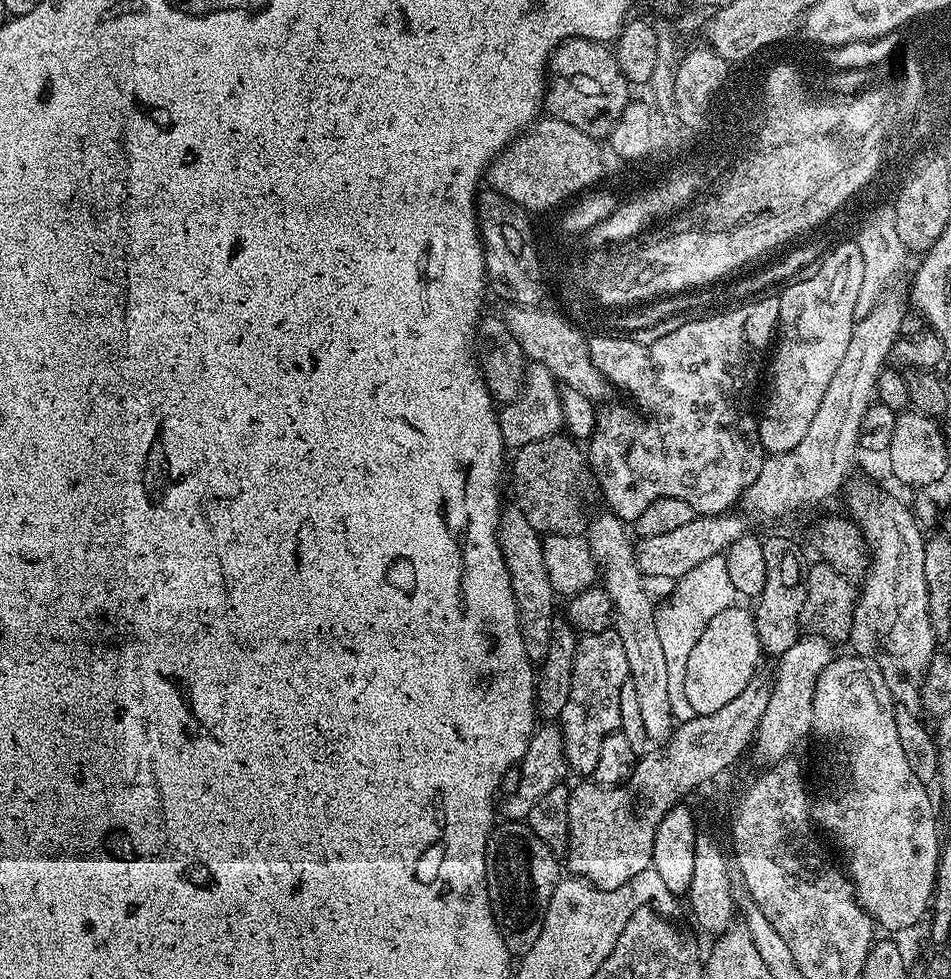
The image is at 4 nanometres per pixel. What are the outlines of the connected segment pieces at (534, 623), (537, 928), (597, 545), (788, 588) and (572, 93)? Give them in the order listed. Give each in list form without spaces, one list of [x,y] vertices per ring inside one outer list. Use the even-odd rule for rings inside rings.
[[[509,506],[501,511],[500,523],[496,526],[496,541],[506,570],[510,574],[510,590],[514,594],[514,606],[526,654],[533,665],[538,666],[546,658],[546,646],[550,646],[550,634],[554,627],[554,619],[552,620],[554,593],[550,586],[550,578],[546,574],[541,533],[536,532],[534,526],[530,526],[530,522],[526,522],[526,514],[522,514],[520,508]]]
[[[504,820],[493,827],[486,842],[486,886],[488,901],[492,907],[492,917],[513,957],[519,958],[527,954],[530,946],[538,942],[538,934],[542,934],[542,922],[546,914],[546,906],[550,906],[550,898],[557,884],[562,879],[560,868],[556,865],[557,853],[552,852],[530,830],[527,823],[519,820]]]
[[[601,510],[600,513],[597,514],[596,517],[589,519],[586,524],[586,539],[588,541],[588,545],[590,546],[590,550],[594,554],[594,558],[596,559],[596,567],[598,569],[599,575],[602,577],[602,587],[604,589],[604,593],[608,595],[610,598],[610,602],[612,603],[612,614],[614,617],[614,629],[616,630],[618,637],[622,638],[623,649],[626,650],[627,661],[629,662],[629,674],[628,679],[631,684],[634,686],[635,693],[638,694],[638,703],[640,706],[640,711],[642,713],[642,722],[646,726],[646,734],[648,735],[649,741],[653,745],[660,746],[667,742],[671,736],[672,731],[674,729],[674,717],[672,715],[672,707],[670,706],[670,686],[666,683],[666,657],[662,654],[662,642],[658,642],[658,630],[656,629],[656,618],[654,615],[654,603],[652,604],[652,600],[648,597],[648,588],[644,583],[646,583],[646,577],[643,572],[641,572],[639,566],[636,565],[636,546],[633,540],[633,537],[630,535],[628,537],[628,532],[626,529],[625,521],[619,520],[615,514],[607,510]]]
[[[784,536],[767,537],[764,540],[766,556],[766,586],[755,601],[754,617],[761,649],[772,658],[785,654],[802,636],[800,611],[806,602],[806,564],[800,561],[800,552],[792,540]]]
[[[587,38],[562,41],[548,57],[543,107],[547,115],[593,138],[607,138],[630,99],[630,83],[613,49]]]

